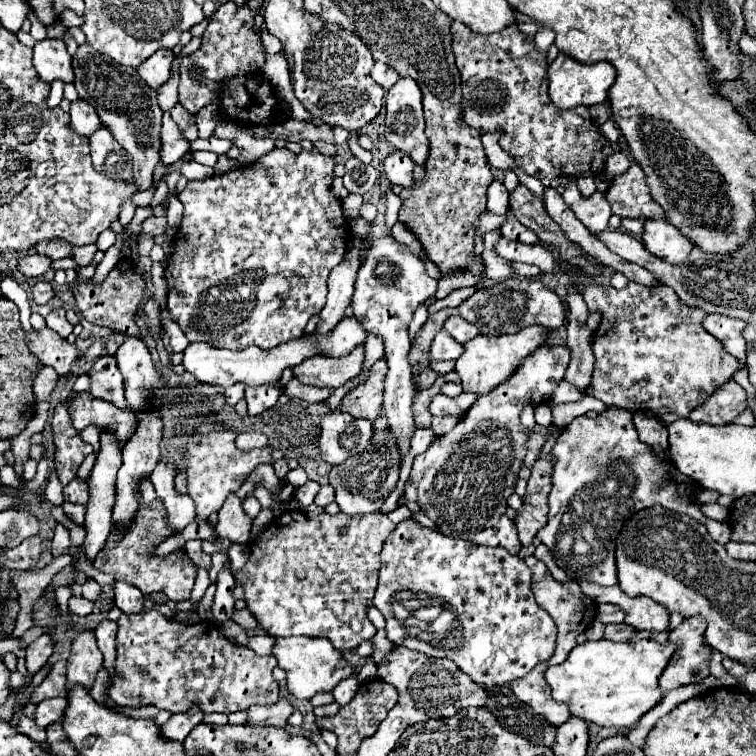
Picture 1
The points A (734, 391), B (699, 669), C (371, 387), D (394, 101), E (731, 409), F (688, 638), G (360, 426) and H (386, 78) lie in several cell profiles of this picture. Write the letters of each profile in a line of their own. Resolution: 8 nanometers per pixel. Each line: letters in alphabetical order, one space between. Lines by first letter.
A E
B F
C
D
G
H

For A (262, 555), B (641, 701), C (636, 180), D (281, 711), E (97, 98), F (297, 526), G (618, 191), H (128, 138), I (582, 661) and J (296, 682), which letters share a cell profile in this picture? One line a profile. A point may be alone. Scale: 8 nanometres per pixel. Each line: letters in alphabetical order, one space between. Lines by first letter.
A F
B I
C G
D
E H
J

